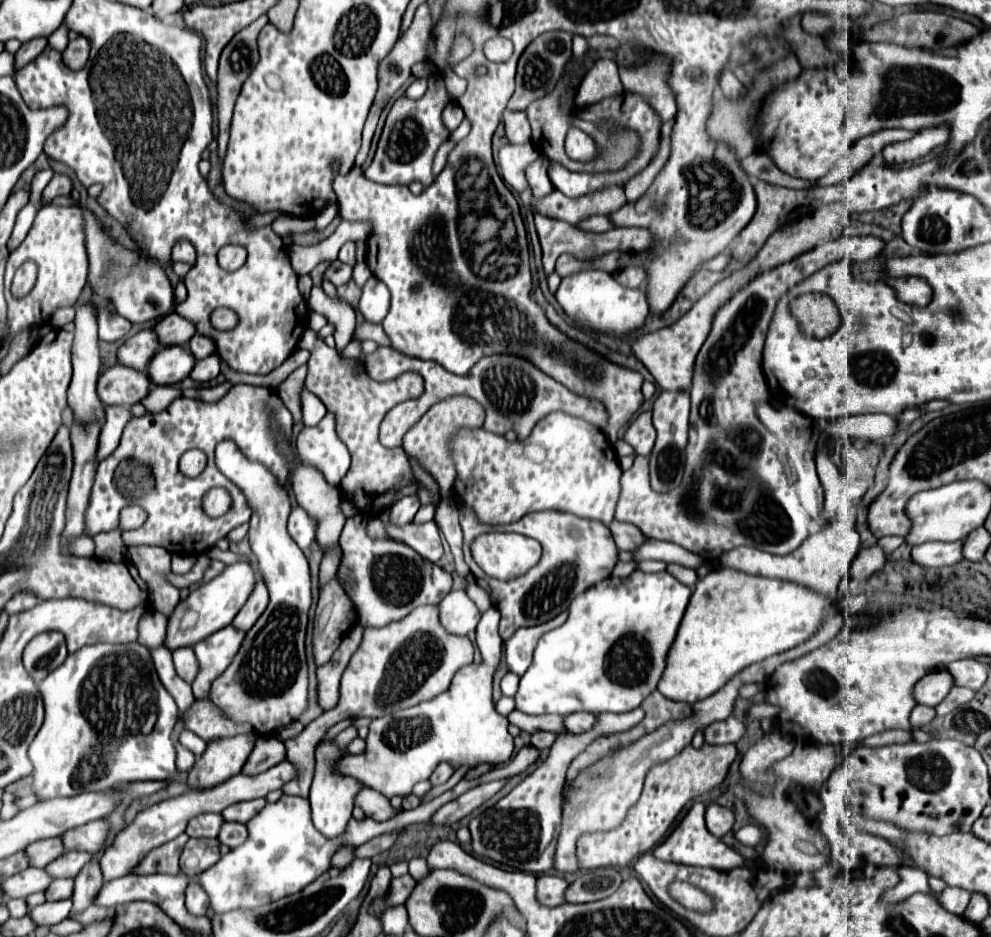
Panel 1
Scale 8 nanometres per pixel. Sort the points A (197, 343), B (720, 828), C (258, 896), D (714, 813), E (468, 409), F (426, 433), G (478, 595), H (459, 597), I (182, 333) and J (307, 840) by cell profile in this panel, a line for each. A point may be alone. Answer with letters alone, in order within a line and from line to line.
A
B D
C J
E F
G
H
I

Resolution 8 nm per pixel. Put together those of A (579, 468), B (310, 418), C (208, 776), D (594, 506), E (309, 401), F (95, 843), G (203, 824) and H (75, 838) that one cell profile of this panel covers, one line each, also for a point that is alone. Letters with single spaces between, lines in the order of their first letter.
A D
B E
C
F H
G

